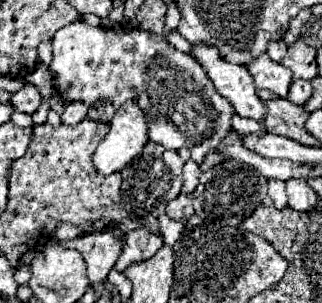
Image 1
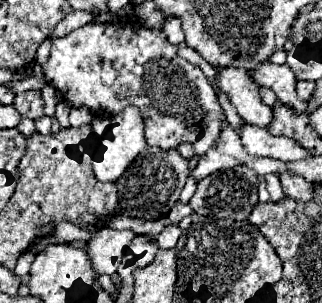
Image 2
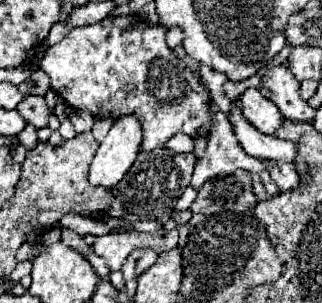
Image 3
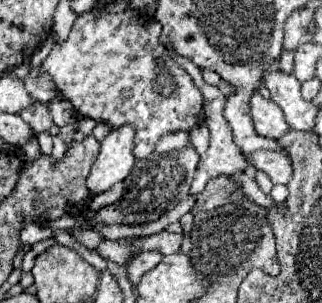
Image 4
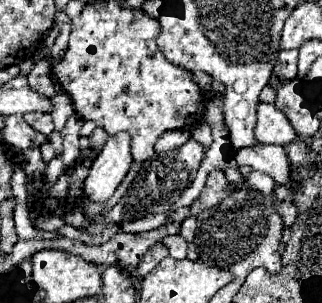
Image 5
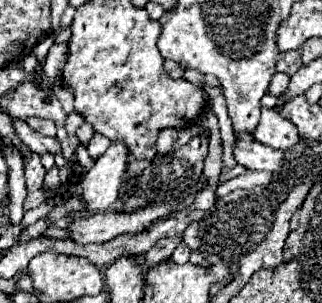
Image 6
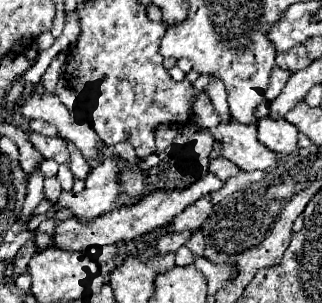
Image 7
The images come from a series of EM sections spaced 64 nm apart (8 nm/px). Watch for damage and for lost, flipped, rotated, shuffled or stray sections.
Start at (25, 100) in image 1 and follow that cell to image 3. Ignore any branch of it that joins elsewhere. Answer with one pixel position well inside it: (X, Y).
(35, 110)

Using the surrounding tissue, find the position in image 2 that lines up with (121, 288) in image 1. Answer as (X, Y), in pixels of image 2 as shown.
(121, 288)

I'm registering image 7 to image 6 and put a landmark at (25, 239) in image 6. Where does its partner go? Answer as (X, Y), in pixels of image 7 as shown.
(25, 239)

